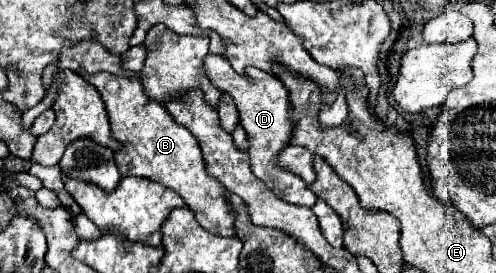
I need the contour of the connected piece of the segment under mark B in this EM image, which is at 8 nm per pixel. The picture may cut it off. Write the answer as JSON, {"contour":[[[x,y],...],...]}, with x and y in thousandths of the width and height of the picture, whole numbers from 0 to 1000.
{"contour":[[[157,260],[181,311],[194,319],[202,341],[210,392],[218,407],[226,502],[246,524],[246,538],[230,560],[234,604],[250,641],[278,641],[306,656],[315,670],[327,670],[339,692],[351,692],[375,751],[387,766],[395,810],[431,861],[472,868],[472,773],[456,751],[452,685],[444,663],[423,648],[411,612],[407,553],[395,516],[395,502],[359,458],[335,407],[331,385],[319,370],[306,370],[286,333],[286,311],[278,289],[262,289],[250,275],[226,275],[214,260],[198,267],[173,267]]]}

